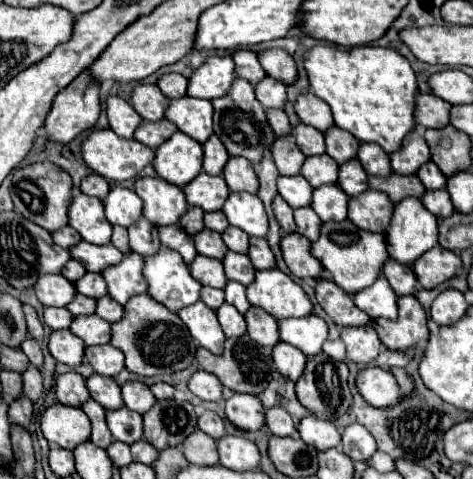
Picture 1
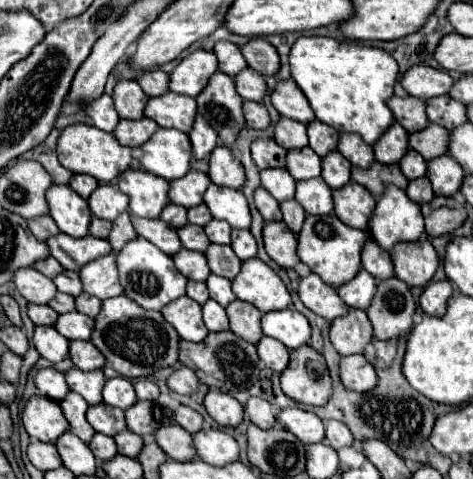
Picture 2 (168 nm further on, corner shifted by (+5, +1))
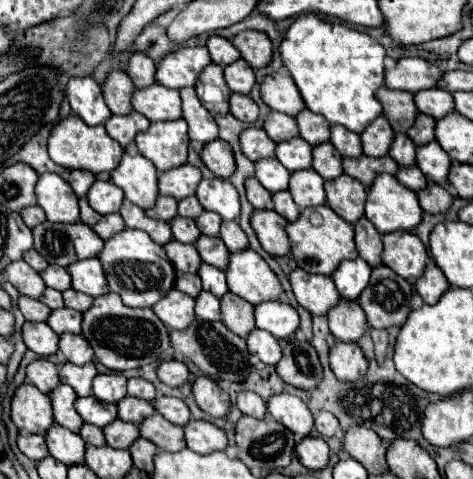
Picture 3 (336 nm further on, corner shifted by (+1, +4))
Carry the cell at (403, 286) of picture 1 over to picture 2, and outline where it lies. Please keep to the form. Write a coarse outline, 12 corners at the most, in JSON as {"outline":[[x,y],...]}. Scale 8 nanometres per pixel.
{"outline":[[368,237],[362,267],[378,281],[394,277],[390,253]]}

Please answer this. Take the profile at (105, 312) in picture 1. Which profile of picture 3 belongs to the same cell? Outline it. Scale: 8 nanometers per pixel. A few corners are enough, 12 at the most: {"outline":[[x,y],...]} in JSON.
{"outline":[[64,290],[64,306],[86,312],[92,296],[76,290]]}

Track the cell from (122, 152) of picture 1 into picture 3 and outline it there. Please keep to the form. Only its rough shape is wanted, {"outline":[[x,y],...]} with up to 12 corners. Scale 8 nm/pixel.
{"outline":[[78,116],[56,122],[50,158],[64,168],[110,172],[122,146]]}

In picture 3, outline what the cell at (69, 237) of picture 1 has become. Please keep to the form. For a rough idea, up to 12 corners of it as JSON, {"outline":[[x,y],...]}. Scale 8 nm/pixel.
{"outline":[[40,206],[24,208],[20,216],[30,228],[46,220]]}

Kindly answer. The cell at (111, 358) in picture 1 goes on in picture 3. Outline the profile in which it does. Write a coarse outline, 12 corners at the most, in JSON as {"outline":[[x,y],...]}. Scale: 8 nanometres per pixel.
{"outline":[[60,334],[58,346],[66,362],[94,360],[90,344],[80,334]]}

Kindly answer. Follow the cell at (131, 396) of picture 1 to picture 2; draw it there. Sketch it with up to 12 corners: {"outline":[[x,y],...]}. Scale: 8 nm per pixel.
{"outline":[[108,379],[104,403],[126,409],[138,401],[132,381]]}

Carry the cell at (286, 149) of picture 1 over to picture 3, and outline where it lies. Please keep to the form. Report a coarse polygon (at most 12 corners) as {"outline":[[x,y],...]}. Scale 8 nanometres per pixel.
{"outline":[[250,126],[240,134],[240,148],[256,162],[272,158],[276,142],[262,128]]}

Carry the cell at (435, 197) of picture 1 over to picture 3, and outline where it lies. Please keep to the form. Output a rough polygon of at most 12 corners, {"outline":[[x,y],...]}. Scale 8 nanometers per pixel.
{"outline":[[418,166],[398,168],[398,182],[418,192],[426,178]]}

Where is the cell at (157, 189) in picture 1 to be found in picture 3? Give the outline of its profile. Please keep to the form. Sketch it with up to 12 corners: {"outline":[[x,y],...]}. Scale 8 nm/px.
{"outline":[[122,154],[110,180],[124,196],[152,208],[158,172],[150,160]]}

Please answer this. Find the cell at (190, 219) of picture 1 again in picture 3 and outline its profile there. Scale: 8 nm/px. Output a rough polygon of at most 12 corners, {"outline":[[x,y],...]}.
{"outline":[[158,196],[146,214],[170,222],[178,214],[170,196]]}

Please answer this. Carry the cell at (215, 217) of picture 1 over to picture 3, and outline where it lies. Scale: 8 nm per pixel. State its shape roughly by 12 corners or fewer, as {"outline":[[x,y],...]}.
{"outline":[[196,196],[178,202],[180,216],[196,218],[202,206]]}

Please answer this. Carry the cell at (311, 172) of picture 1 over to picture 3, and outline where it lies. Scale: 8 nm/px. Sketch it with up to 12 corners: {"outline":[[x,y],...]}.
{"outline":[[300,136],[278,142],[276,158],[290,172],[312,168],[312,146]]}

